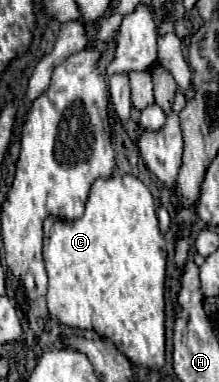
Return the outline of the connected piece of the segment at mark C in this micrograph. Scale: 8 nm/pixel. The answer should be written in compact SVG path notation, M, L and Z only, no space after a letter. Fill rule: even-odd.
M132 176L98 178L88 194L86 212L76 220L48 216L43 222L43 260L48 272L46 304L50 316L60 324L96 330L110 338L116 348L136 366L164 366L164 278L166 278L166 241L160 236L156 206L146 184Z

